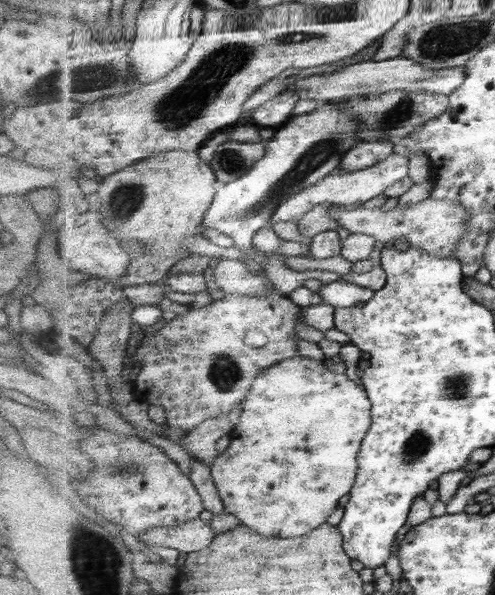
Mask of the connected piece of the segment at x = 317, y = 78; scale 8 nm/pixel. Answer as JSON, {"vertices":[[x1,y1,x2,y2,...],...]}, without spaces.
{"vertices":[[403,55,385,61,367,60,358,61,351,65,341,67,340,70,331,71,329,74,313,74,307,78,296,80,289,84,287,88,299,95,301,99,313,99,319,105,325,103,335,103,340,100,349,99,355,96,363,96,373,93,394,93,396,89,415,91,419,88,435,94,445,94,450,96,455,89,465,83,465,67,463,68,445,68,445,69,427,69,421,63,413,61]]}

